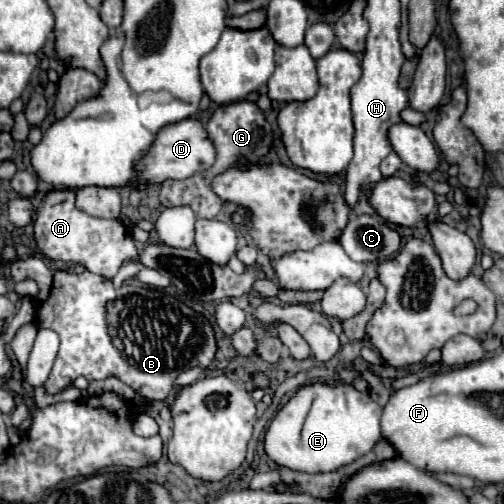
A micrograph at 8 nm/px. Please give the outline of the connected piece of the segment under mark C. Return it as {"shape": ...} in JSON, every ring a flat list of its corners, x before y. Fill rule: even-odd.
{"shape":[[378,214,352,216,338,242,352,260,362,264,390,260,400,250,400,234]]}

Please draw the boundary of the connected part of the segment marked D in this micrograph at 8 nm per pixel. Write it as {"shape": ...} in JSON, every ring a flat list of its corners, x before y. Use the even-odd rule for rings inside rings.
{"shape":[[186,118,182,122,176,122,176,124,162,128,156,134,152,148,138,162,140,178,134,184,134,188,146,188,148,184,160,184,168,178,176,178,176,180,190,178,196,172,208,170,214,164,214,160,216,160,216,148,214,148,212,138,206,132,206,126,196,118]]}

